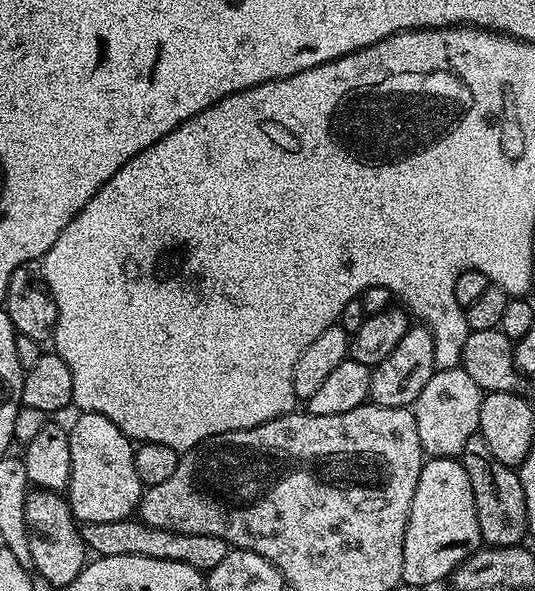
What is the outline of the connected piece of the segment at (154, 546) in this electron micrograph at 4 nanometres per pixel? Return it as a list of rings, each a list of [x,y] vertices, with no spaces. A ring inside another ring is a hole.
[[[129,518],[118,522],[90,522],[80,524],[80,537],[84,539],[84,547],[96,556],[141,556],[142,558],[162,558],[166,562],[186,562],[186,566],[194,566],[194,570],[207,574],[226,558],[230,546],[222,538],[214,538],[214,534],[178,534],[174,530],[158,530],[145,524],[139,518]]]

